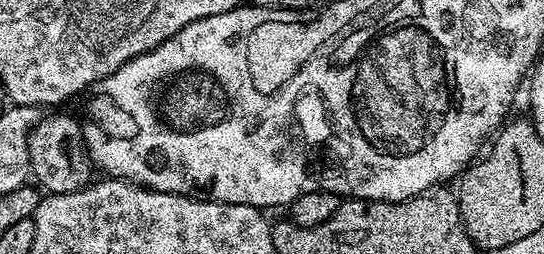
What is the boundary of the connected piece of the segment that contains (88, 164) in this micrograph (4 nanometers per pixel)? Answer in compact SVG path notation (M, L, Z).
M64 111L53 112L56 113L53 117L45 116L37 121L28 135L28 150L32 160L31 176L45 194L73 193L86 188L93 180L94 166L88 155L88 142L84 140L85 126L60 112Z

